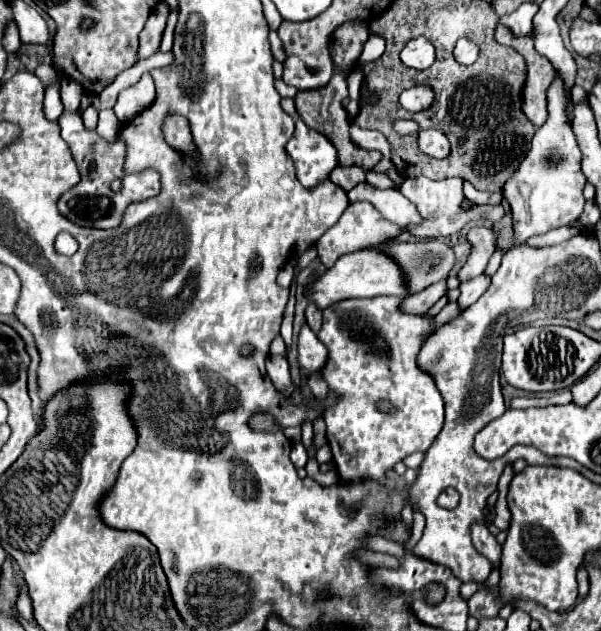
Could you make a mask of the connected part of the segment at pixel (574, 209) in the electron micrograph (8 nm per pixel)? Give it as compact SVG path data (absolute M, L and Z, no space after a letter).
M559 76L551 84L547 100L549 100L549 118L541 128L537 128L529 154L503 188L505 200L509 200L513 210L515 244L523 244L527 242L527 238L535 234L545 234L553 228L575 224L585 204L583 198L585 176L581 172L581 150L577 146L571 124L567 122L565 114L567 90Z

